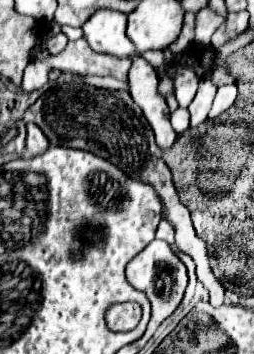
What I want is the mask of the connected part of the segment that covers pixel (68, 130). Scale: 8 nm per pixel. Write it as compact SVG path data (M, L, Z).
M79 82L59 84L59 86L49 88L45 94L41 94L37 98L37 102L25 110L23 120L37 122L37 126L45 132L45 136L49 138L49 142L53 146L63 144L69 148L93 152L95 156L101 156L101 158L109 160L111 164L115 164L129 178L149 184L159 194L159 200L163 206L161 218L167 220L169 224L173 224L173 228L175 228L175 246L181 252L189 254L193 258L193 262L197 264L199 280L203 280L203 284L207 286L207 290L211 294L211 304L213 306L223 304L225 288L215 278L215 274L213 274L213 280L207 276L211 272L211 268L209 268L209 256L207 256L205 242L201 238L197 238L195 228L191 224L189 210L179 200L171 170L161 156L161 148L155 144L155 134L153 134L149 122L145 120L141 108L133 102L133 98L127 90L109 92L103 88L89 86L89 84L79 84Z

